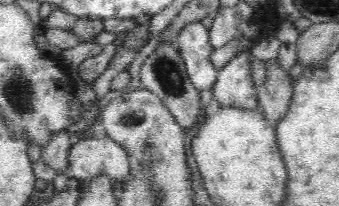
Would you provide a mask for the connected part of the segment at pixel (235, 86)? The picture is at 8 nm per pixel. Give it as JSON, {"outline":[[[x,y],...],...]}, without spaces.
{"outline":[[[250,48],[238,53],[219,70],[216,83],[212,87],[213,97],[220,107],[254,112],[259,107],[258,87],[251,83],[244,53],[250,53]]]}

